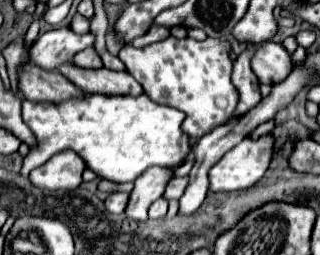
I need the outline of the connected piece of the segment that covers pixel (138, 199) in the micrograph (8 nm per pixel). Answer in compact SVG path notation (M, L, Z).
M147 170L145 174L141 174L141 178L135 180L135 186L129 194L129 202L125 208L127 218L145 222L151 202L163 196L165 182L169 182L171 176L173 174L165 174L165 170Z

